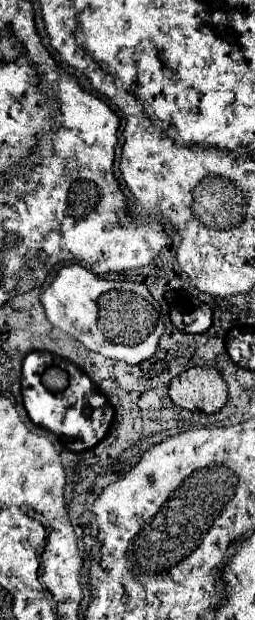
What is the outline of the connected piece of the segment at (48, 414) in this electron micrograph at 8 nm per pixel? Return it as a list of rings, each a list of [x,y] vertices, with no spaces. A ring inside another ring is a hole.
[[[32,351],[30,355],[26,355],[24,365],[22,365],[22,399],[24,399],[24,407],[26,407],[30,419],[36,425],[52,431],[58,437],[80,439],[80,451],[92,449],[110,431],[110,425],[114,421],[114,409],[112,409],[112,405],[98,391],[96,391],[96,395],[94,395],[94,399],[90,403],[86,403],[88,399],[82,399],[82,397],[70,397],[70,391],[64,391],[64,393],[52,393],[52,391],[48,391],[40,383],[40,375],[50,365],[52,365],[52,353]],[[86,407],[92,409],[92,413],[88,417],[84,415]]]

